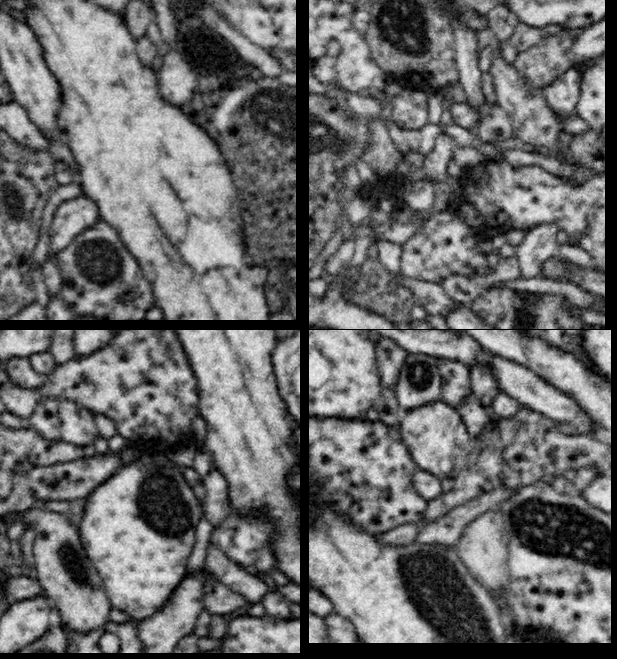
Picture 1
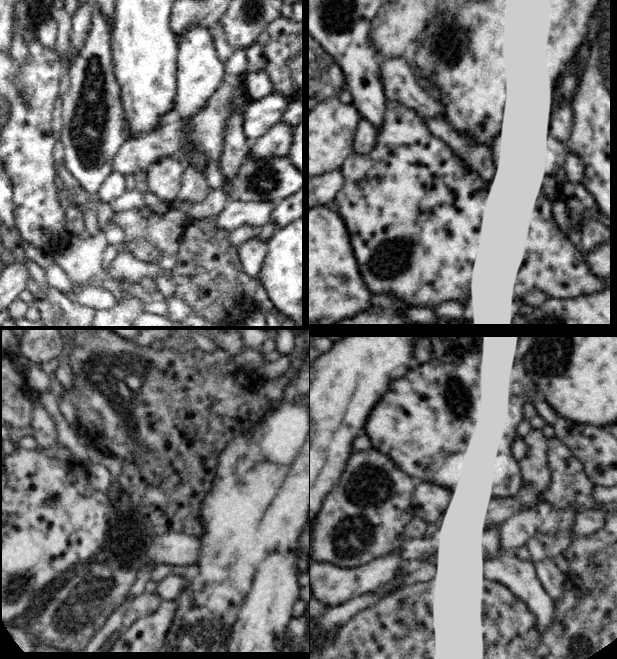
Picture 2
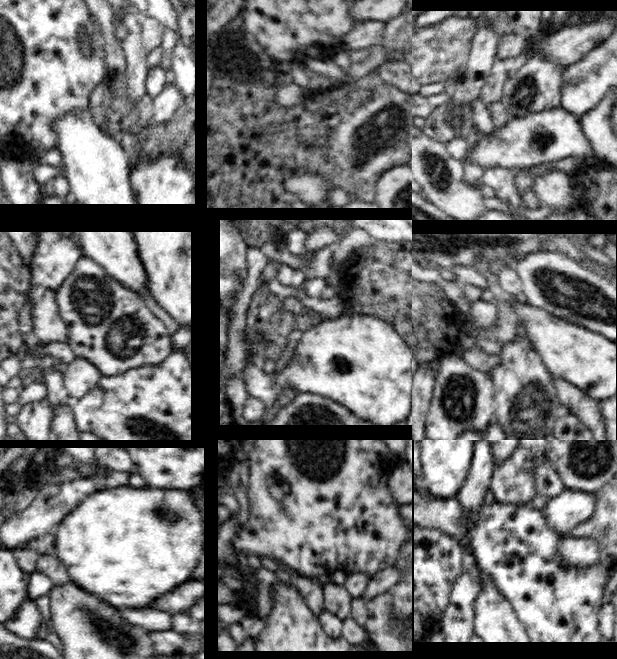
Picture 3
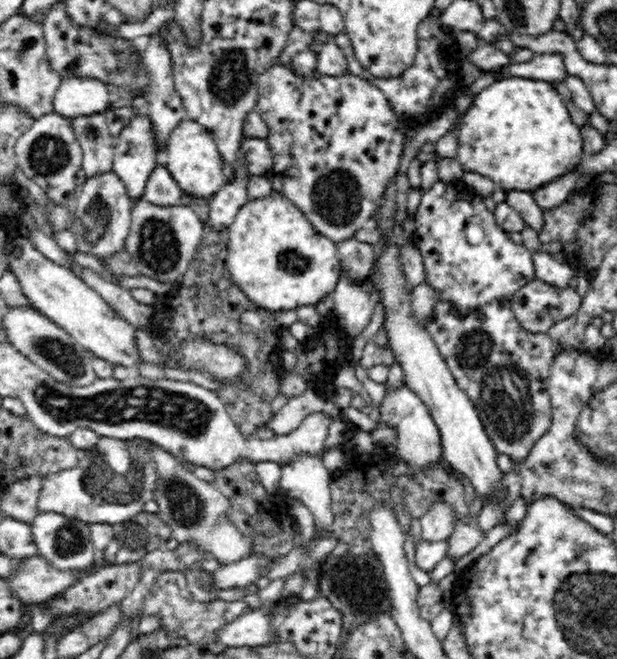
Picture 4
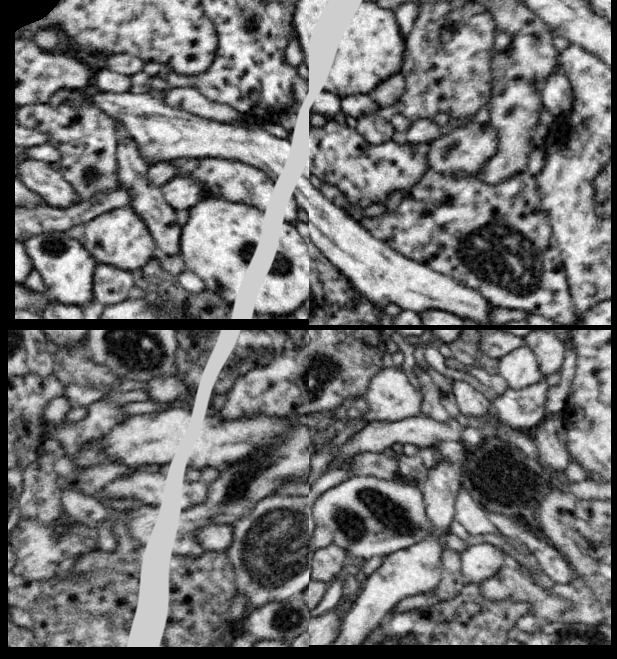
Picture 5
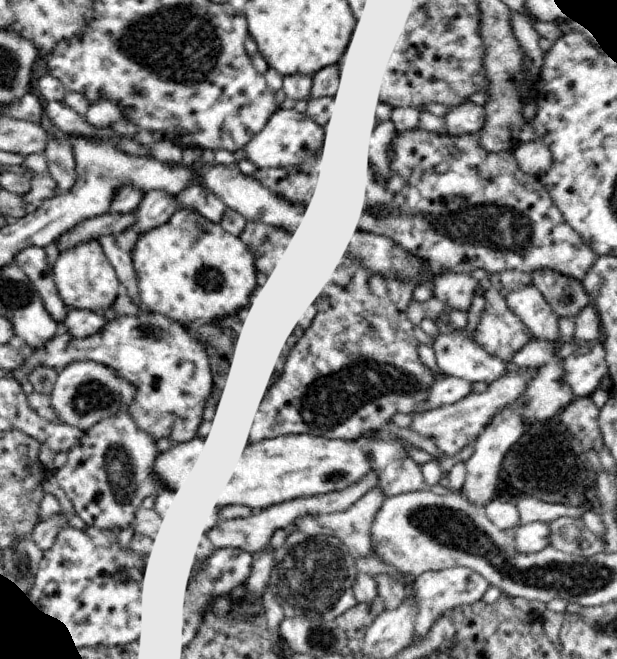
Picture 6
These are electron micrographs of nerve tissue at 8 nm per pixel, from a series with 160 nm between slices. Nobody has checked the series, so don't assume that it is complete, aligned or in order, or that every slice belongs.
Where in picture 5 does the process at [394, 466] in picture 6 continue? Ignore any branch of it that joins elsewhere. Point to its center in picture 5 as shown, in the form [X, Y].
[279, 550]

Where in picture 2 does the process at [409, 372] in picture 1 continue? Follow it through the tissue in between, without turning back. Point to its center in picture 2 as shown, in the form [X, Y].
[275, 179]

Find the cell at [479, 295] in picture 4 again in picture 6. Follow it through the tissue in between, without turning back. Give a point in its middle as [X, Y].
[286, 139]

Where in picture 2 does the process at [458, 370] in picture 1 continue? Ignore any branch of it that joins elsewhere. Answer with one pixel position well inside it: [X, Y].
[275, 142]

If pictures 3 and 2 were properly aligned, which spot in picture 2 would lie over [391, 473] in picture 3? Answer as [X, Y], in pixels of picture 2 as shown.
[375, 179]

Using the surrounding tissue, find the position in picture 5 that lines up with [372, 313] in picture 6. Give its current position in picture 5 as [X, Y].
[356, 310]

